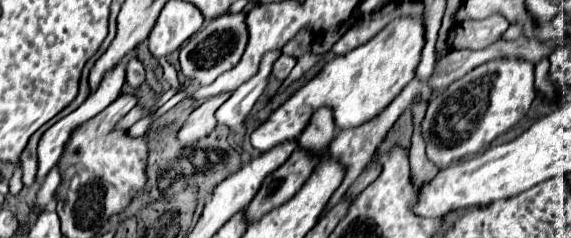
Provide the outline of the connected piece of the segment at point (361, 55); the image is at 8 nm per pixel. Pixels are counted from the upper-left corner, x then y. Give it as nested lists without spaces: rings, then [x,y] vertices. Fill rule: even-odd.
[[[401,17],[393,19],[365,45],[331,59],[325,67],[307,81],[299,91],[295,91],[281,107],[277,107],[271,117],[251,133],[251,145],[261,153],[269,151],[273,145],[297,139],[307,127],[311,115],[327,105],[333,109],[337,127],[349,129],[363,125],[377,117],[415,77],[417,63],[421,59],[421,47],[425,45],[425,25],[423,17]]]

